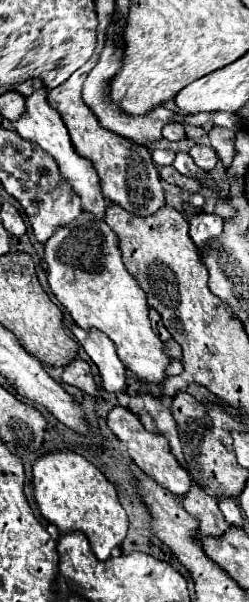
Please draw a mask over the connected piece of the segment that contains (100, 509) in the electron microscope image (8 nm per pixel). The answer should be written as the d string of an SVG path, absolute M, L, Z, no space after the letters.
M74 451L46 453L34 461L32 469L34 497L42 517L58 525L60 533L82 531L88 537L94 555L106 561L112 555L112 549L124 541L128 531L128 515L118 501L116 487L98 467Z

